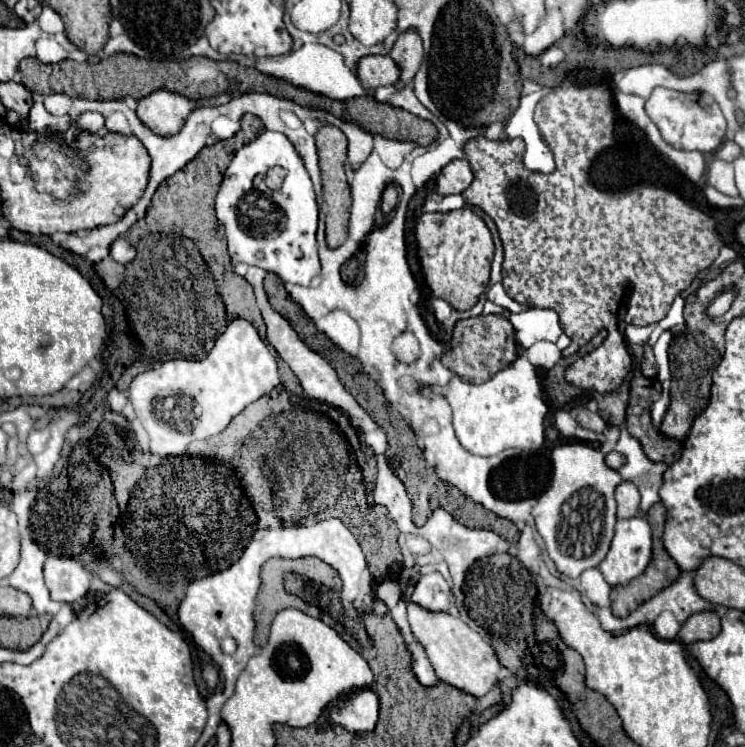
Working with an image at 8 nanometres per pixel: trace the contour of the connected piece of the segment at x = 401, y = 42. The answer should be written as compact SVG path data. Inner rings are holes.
M416 29L404 31L396 39L396 43L394 43L392 51L390 51L390 57L402 69L402 75L400 75L398 83L396 83L396 87L400 89L400 87L404 87L414 77L414 73L418 71L420 61L422 61L422 39L420 39L418 31Z

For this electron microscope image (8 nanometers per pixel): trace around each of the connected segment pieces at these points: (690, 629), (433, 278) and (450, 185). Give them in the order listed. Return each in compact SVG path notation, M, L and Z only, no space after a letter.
M700 611L700 613L692 613L684 621L678 639L682 643L694 643L708 637L716 637L718 631L720 631L720 617L714 611Z
M462 207L458 211L448 211L448 213L424 213L416 223L416 241L418 241L418 255L420 255L422 271L424 271L424 277L432 295L448 301L458 311L472 309L478 297L488 289L490 263L494 257L492 233L482 221L482 217L478 217L470 207Z
M454 159L450 161L438 175L438 187L436 191L440 195L452 195L452 193L462 193L470 183L474 175L470 169L470 163L466 159Z

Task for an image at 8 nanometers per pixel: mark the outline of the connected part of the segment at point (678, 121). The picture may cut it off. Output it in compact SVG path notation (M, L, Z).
M664 87L654 89L652 95L646 99L646 113L660 129L664 141L676 149L700 151L706 155L706 153L714 153L720 147L720 143L724 141L724 133L726 133L724 115L710 113L698 101L690 99L690 95L684 95L682 91L664 89Z

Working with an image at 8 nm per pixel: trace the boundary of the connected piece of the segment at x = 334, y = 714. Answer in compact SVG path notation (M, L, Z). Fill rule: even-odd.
M360 689L350 695L350 699L340 701L330 709L328 721L322 725L324 729L330 723L338 723L348 731L372 731L378 721L378 697L372 689Z

